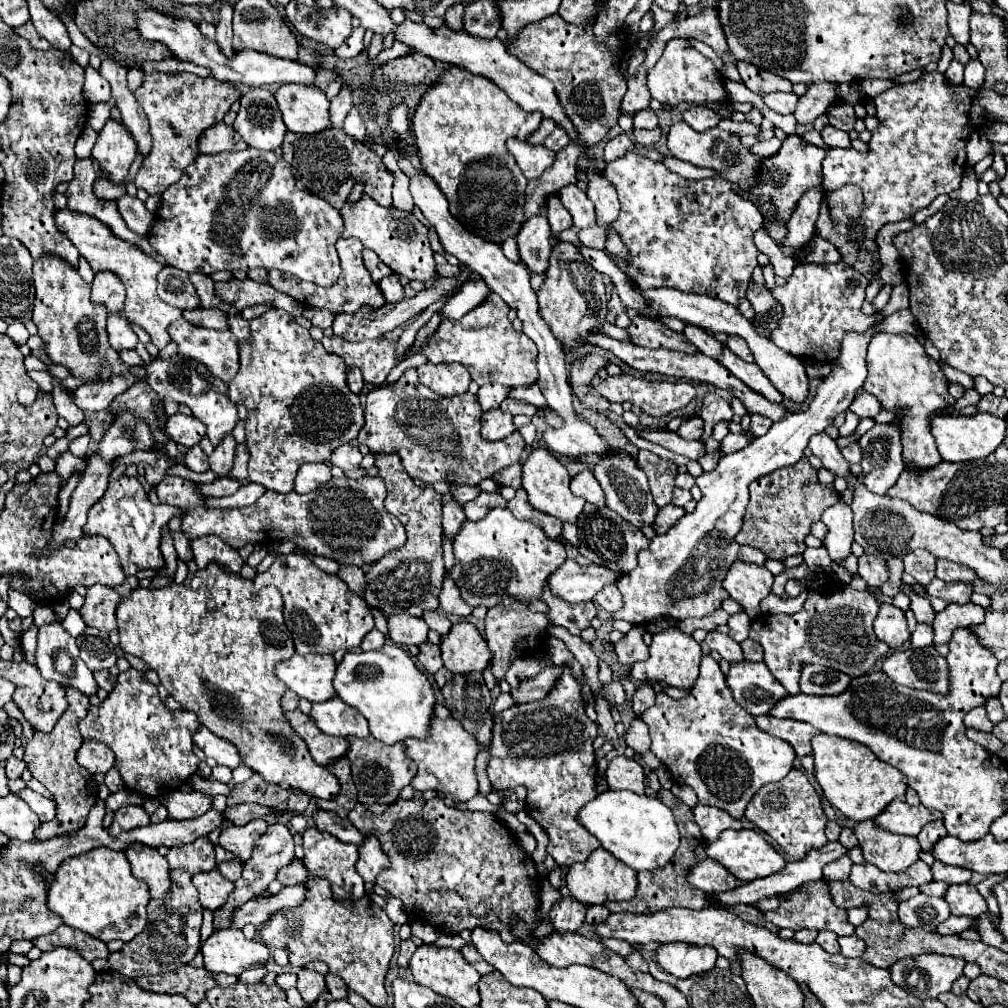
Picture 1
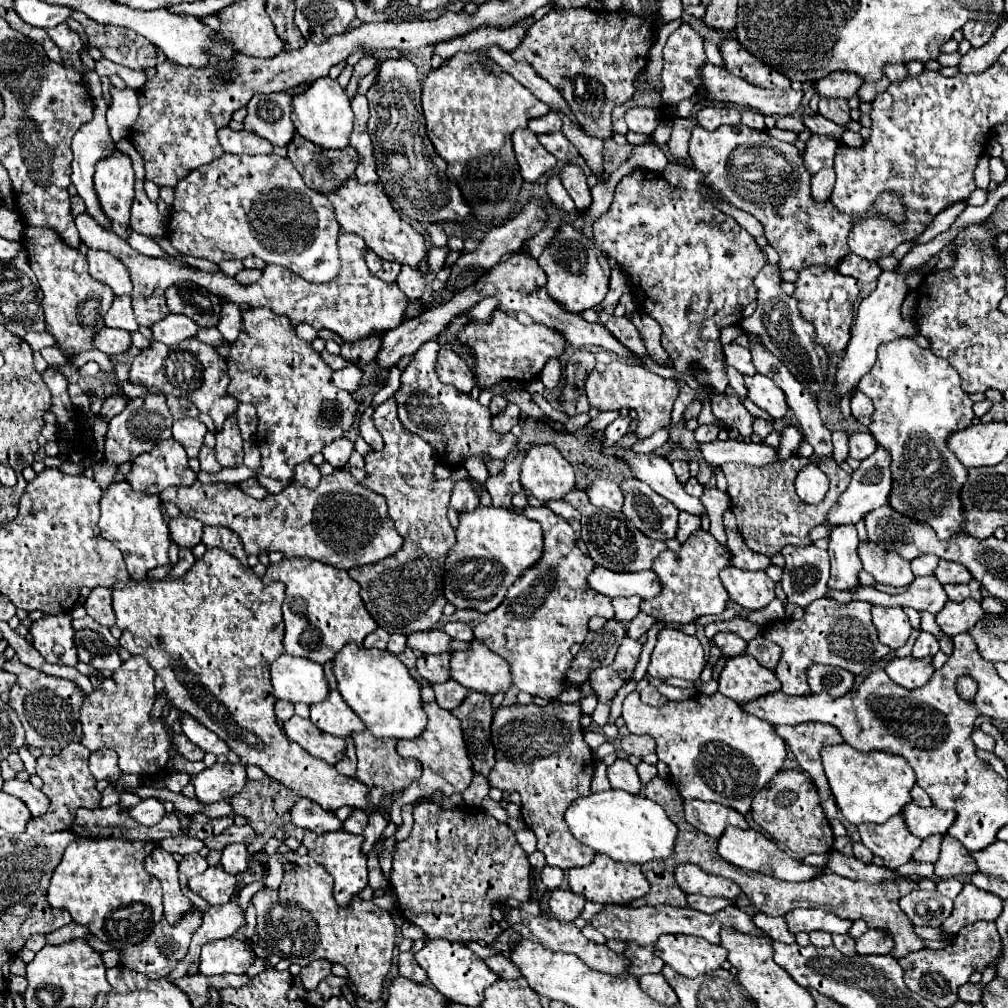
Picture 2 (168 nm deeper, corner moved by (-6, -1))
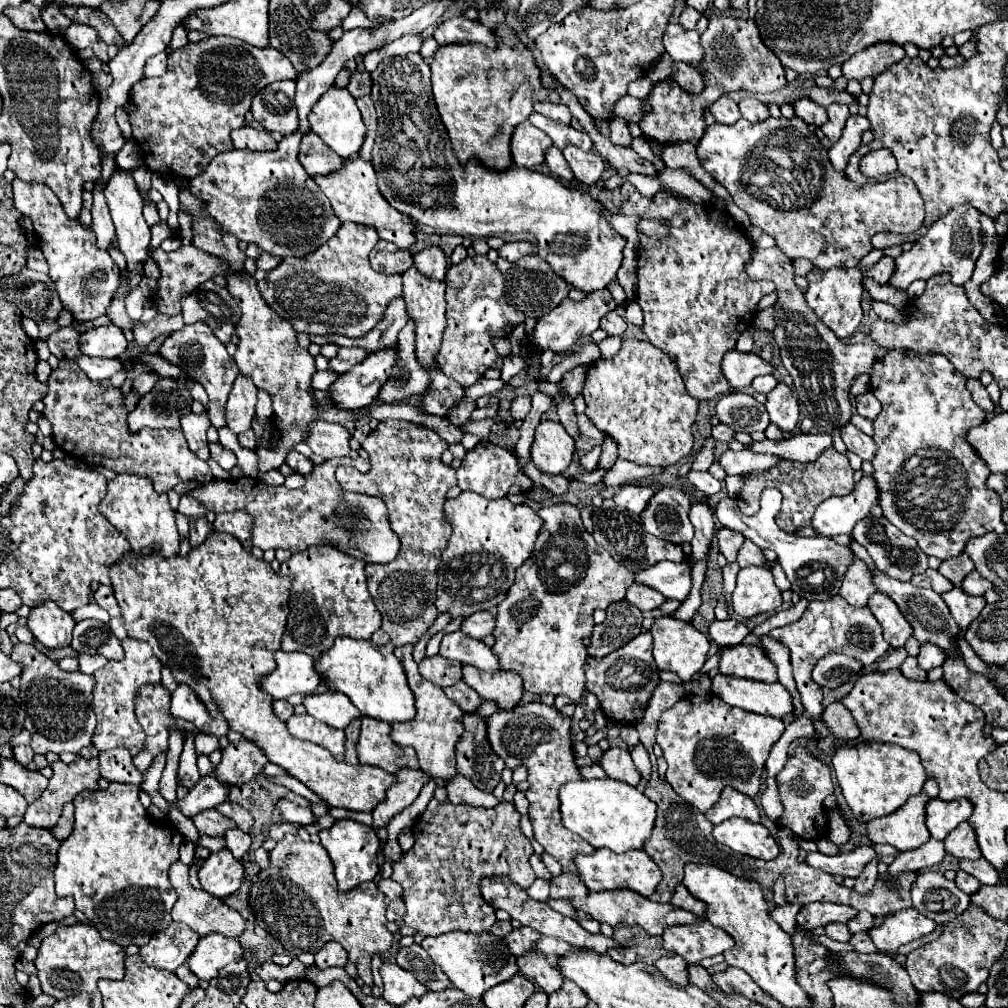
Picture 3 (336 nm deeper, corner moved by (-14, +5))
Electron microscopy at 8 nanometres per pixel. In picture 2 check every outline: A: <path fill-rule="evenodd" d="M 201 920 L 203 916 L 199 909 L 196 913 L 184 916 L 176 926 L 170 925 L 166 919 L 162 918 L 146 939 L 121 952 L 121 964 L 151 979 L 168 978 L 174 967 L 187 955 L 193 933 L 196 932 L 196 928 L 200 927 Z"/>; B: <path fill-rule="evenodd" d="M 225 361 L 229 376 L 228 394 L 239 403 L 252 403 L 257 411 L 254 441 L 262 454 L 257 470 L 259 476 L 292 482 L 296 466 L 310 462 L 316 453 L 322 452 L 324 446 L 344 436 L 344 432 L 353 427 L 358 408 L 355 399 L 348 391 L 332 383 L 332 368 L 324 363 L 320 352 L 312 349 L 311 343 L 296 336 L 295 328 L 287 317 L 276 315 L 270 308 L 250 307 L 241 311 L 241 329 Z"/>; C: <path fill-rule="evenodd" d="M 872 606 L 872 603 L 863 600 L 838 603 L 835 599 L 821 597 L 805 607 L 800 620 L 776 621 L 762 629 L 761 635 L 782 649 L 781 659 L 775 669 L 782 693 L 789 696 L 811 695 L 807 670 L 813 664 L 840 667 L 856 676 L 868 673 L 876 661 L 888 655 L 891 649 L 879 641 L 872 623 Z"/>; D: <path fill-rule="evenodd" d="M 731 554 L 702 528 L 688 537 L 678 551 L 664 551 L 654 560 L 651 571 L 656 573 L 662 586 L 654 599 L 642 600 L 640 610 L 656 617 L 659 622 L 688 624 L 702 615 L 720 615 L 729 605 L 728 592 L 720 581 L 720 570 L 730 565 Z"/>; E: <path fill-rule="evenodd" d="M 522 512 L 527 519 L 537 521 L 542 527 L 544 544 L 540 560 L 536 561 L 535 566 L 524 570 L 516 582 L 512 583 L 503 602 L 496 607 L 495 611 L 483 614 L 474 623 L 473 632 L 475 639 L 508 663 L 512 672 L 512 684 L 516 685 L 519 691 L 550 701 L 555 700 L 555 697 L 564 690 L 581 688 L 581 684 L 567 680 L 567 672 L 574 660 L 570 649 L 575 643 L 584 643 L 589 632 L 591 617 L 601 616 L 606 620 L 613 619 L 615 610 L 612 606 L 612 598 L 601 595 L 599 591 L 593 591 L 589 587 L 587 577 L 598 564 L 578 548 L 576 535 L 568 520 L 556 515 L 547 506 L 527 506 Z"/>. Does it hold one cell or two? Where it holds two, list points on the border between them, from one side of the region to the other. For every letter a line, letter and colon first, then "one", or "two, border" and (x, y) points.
A: one
B: one
C: one
D: one
E: one

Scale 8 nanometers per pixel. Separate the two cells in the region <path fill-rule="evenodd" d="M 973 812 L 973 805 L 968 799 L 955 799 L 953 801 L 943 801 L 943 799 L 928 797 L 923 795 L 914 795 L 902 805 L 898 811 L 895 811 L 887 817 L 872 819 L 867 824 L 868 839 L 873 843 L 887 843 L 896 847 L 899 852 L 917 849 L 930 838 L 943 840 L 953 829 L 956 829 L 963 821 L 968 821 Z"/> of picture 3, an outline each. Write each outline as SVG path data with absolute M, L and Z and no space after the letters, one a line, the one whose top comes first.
M920 792L891 815L872 819L867 823L868 839L876 844L887 843L899 852L921 847L931 838L925 823L925 807L930 798Z
M930 798L925 807L925 823L931 838L943 840L963 821L968 821L973 812L973 805L968 799L943 801Z

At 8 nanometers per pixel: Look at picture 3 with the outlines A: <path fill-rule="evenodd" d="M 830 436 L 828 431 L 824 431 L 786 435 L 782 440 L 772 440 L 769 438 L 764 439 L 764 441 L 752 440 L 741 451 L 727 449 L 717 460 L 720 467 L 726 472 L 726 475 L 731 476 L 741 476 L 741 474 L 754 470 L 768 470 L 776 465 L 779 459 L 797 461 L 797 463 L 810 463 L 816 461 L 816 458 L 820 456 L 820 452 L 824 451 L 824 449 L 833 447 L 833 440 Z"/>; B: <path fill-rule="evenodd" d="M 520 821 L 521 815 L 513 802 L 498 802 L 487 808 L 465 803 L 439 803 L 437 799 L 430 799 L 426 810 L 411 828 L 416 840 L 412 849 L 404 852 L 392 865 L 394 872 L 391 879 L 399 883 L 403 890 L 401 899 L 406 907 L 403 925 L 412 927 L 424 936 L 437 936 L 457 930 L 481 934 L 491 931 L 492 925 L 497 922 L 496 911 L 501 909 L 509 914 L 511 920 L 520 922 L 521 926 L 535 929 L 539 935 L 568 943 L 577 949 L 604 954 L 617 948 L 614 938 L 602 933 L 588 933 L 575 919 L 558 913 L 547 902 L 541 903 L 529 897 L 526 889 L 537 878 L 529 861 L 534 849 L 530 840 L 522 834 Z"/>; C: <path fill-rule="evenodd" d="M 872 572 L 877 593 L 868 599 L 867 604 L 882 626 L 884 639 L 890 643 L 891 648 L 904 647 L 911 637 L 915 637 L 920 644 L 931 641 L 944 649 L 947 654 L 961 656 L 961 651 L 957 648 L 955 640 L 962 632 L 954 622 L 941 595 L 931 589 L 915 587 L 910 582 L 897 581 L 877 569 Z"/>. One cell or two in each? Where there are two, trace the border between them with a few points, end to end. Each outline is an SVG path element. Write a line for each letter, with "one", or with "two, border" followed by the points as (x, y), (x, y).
A: two, border (745, 449), (748, 448), (758, 453), (772, 454), (779, 458)
B: two, border (525, 890), (507, 876), (486, 877), (479, 884), (481, 896), (495, 911)
C: two, border (877, 592), (883, 592), (899, 608), (912, 627), (913, 636)

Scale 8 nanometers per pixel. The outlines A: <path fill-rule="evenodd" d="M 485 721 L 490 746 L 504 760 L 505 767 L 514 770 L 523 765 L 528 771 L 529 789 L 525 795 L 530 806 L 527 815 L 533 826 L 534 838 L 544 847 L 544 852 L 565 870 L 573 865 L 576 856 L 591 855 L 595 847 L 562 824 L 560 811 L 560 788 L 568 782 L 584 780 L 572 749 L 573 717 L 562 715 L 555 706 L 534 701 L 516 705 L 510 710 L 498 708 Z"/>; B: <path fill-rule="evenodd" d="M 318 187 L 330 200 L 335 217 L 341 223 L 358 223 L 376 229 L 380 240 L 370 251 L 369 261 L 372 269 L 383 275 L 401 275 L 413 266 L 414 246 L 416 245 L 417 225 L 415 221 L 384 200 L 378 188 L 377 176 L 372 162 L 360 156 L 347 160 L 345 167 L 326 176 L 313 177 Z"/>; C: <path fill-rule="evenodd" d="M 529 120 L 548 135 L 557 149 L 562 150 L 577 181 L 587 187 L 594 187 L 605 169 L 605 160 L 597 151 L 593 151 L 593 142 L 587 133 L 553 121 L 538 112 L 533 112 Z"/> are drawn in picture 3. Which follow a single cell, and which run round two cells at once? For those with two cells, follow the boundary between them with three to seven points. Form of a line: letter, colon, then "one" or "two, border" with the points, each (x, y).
A: one
B: two, border (380, 240), (388, 240), (400, 248), (406, 248), (411, 252)
C: two, border (562, 150), (568, 144), (573, 144), (584, 150), (592, 150)

